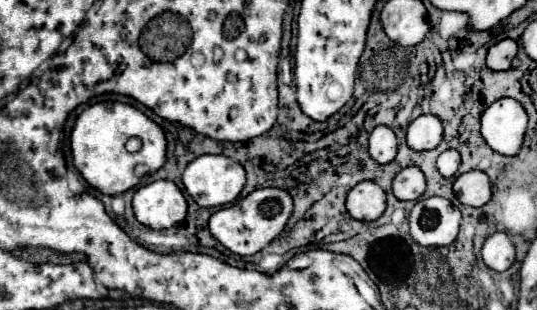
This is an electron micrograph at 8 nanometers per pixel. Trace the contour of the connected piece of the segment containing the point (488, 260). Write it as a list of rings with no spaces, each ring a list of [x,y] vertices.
[[[493,233],[483,243],[481,255],[483,255],[483,261],[489,269],[501,273],[511,267],[513,259],[515,259],[515,247],[513,247],[507,233]]]

